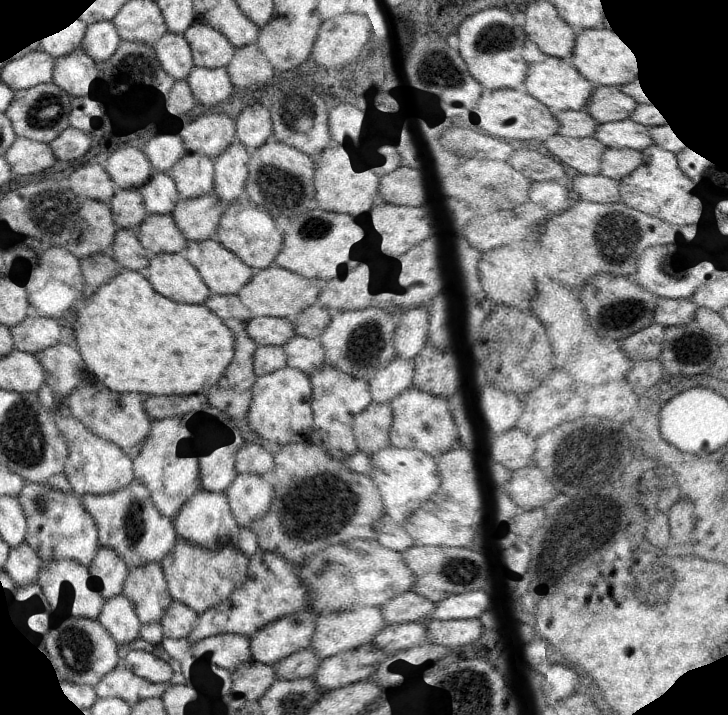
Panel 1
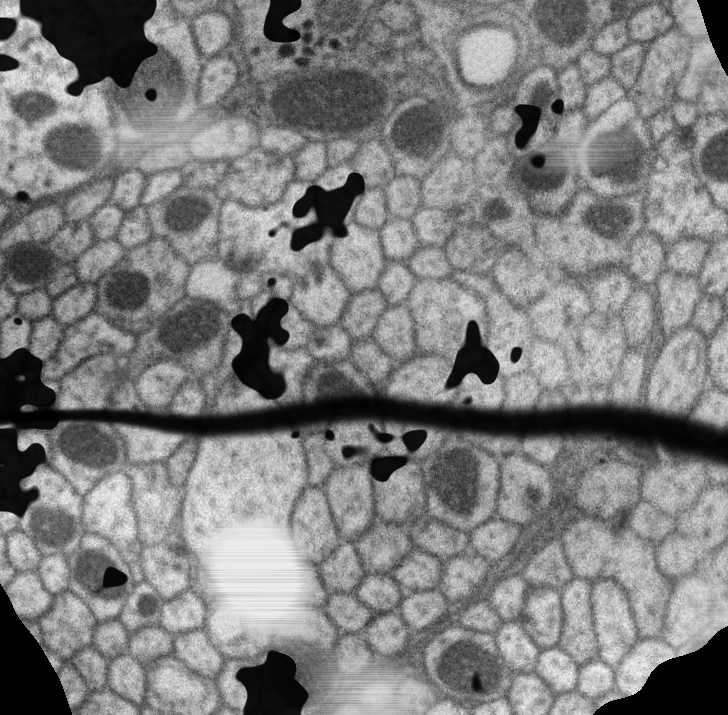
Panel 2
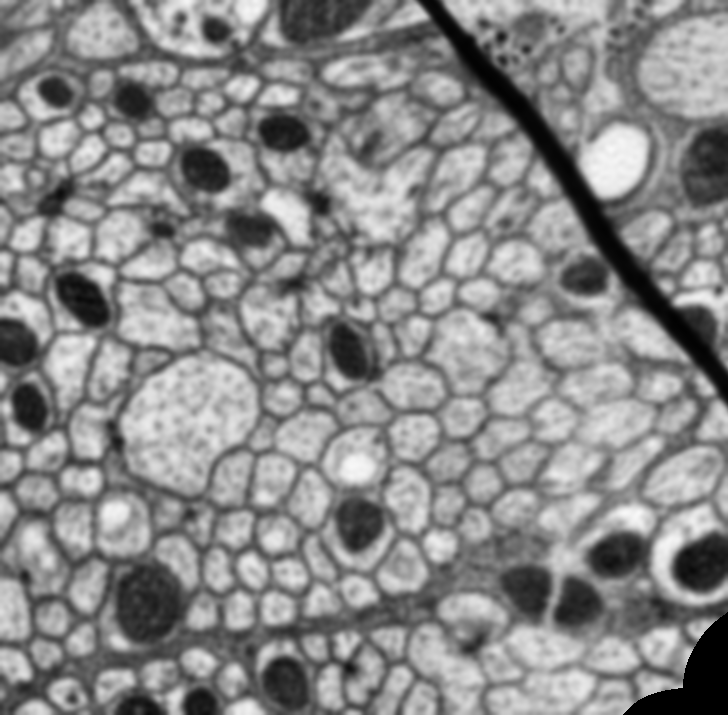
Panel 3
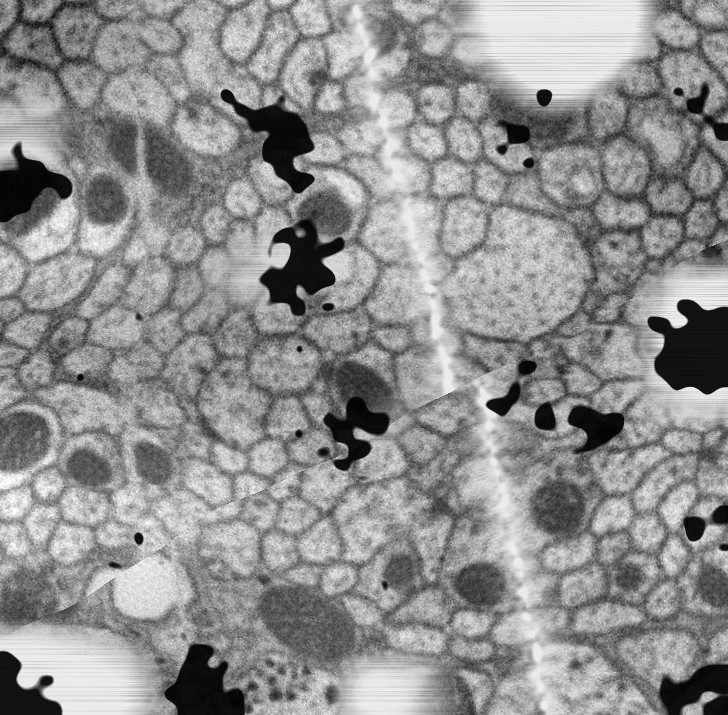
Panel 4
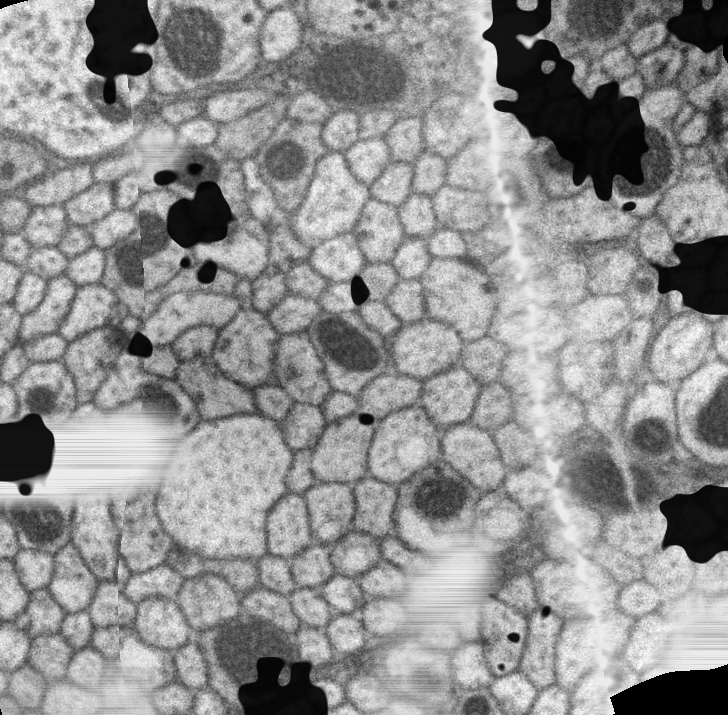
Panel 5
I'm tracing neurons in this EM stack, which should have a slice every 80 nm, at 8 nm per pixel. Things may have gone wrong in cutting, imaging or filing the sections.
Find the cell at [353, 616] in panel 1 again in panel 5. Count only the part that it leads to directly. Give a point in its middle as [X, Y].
[113, 227]

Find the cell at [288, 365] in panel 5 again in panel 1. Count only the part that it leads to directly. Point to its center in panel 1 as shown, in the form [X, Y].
[302, 354]

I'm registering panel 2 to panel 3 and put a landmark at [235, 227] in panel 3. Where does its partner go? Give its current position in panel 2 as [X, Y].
[174, 331]

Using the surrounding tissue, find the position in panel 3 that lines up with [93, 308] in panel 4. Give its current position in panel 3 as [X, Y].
[650, 442]

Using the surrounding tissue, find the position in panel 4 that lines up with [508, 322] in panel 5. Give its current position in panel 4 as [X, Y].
[198, 365]

